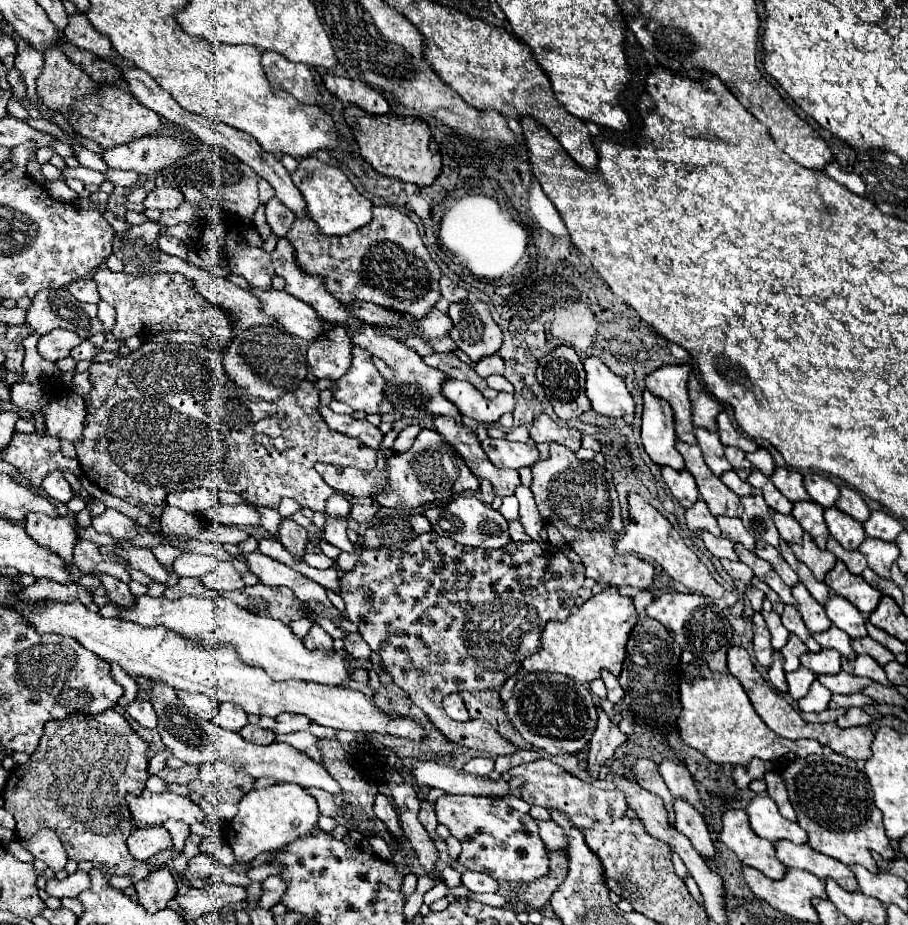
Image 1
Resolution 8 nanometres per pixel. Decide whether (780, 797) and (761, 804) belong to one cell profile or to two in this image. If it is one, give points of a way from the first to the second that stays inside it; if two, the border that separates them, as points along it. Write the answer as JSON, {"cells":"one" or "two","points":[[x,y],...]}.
{"cells":"two","points":[[766,793],[775,801],[775,804],[777,804],[777,808],[779,809],[781,816],[784,816],[785,818],[788,818],[792,821],[796,821]]}

